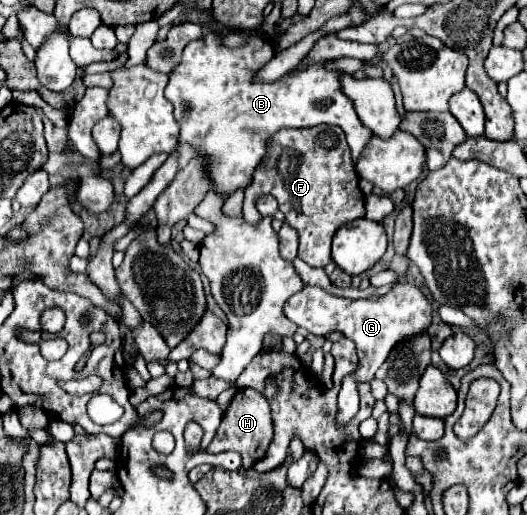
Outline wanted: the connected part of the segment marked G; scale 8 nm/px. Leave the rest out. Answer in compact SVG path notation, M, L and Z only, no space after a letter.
M397 283L385 297L379 301L367 301L367 299L345 299L327 293L325 289L317 285L305 285L299 293L295 293L285 303L285 315L299 327L307 329L313 335L327 335L331 331L341 331L345 337L349 337L357 345L359 365L353 377L347 377L343 381L343 387L339 391L337 399L337 415L335 421L339 427L347 425L355 413L359 411L359 397L357 397L357 381L371 381L375 377L375 371L379 365L387 359L389 351L399 343L401 339L407 339L415 333L421 333L431 323L431 305L427 297L413 285L401 285Z

